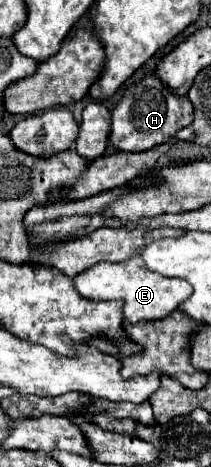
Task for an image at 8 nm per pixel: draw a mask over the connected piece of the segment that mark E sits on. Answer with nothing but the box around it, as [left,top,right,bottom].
[76,256,192,324]

